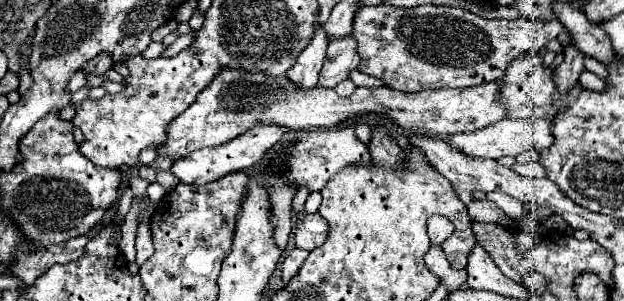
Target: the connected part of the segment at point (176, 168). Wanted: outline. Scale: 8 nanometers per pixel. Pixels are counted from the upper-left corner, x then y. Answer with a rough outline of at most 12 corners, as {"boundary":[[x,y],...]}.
{"boundary":[[257,125],[171,167],[189,185],[255,167],[285,127]]}

